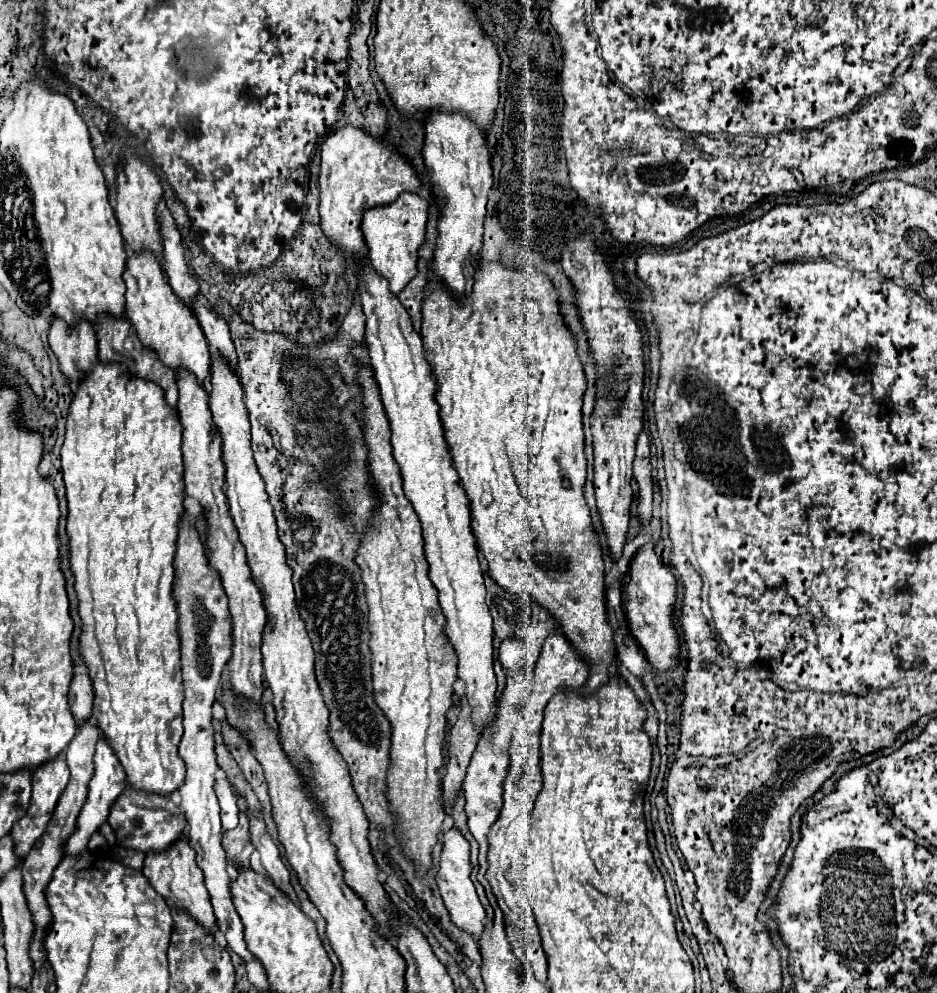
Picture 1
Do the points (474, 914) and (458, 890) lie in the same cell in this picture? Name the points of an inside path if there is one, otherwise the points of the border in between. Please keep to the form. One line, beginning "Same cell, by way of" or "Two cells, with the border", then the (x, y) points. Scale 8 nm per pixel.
Same cell, by way of (462, 904)

